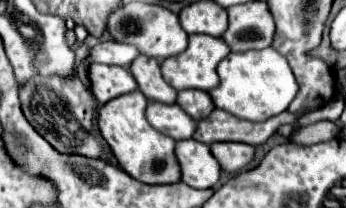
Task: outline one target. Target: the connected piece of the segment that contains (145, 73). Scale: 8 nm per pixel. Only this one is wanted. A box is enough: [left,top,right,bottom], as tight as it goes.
[128,57,176,103]

